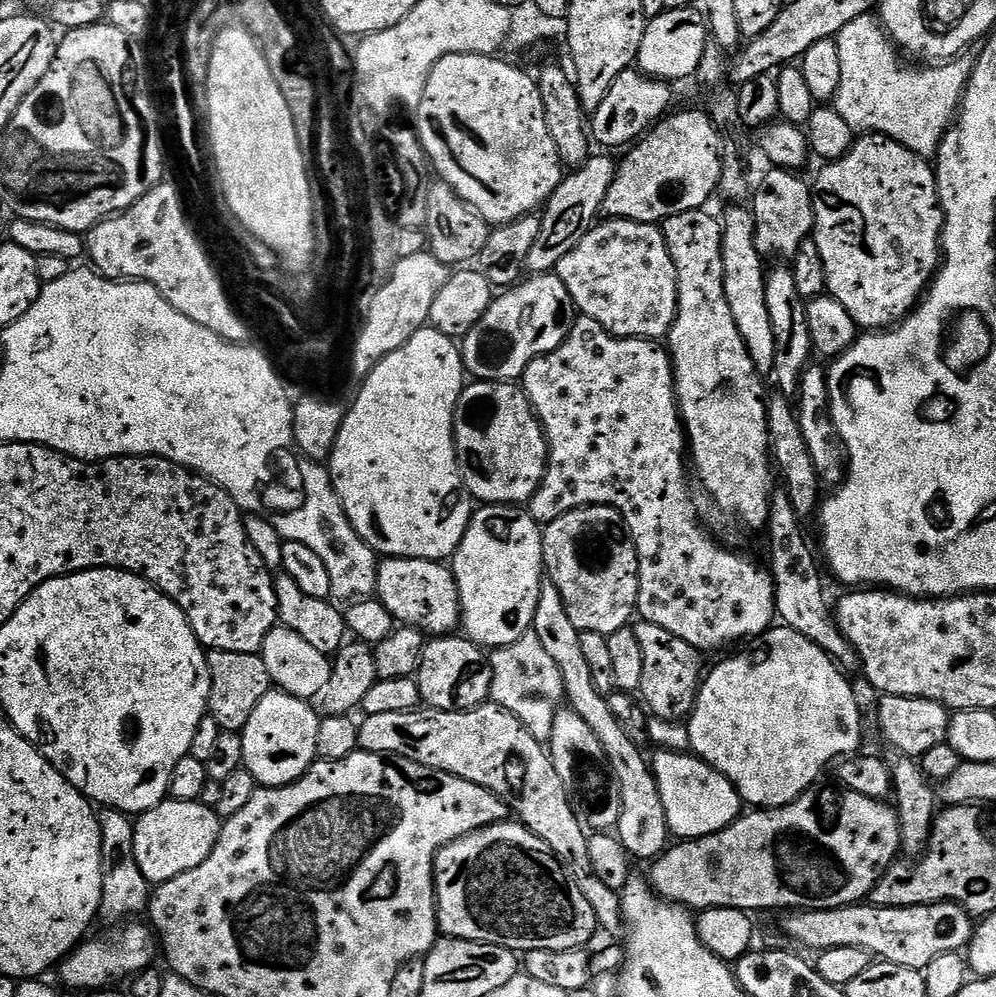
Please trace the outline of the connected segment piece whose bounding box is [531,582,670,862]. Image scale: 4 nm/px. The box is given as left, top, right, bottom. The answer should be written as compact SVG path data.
M550 582L541 583L531 631L536 632L543 649L558 666L564 683L564 700L567 707L573 708L578 718L582 718L582 722L586 722L586 726L594 730L598 742L602 742L602 750L607 756L608 765L611 766L612 775L620 790L620 814L616 835L633 859L653 861L664 854L670 842L666 812L663 809L661 794L658 793L657 780L653 778L651 765L645 756L643 758L639 745L626 736L618 718L611 713L608 697L601 694L598 686L594 686L594 677L590 674L590 666L586 663L582 651L581 632L576 629L574 622L570 622L570 614L566 614L566 602L562 602L558 586Z

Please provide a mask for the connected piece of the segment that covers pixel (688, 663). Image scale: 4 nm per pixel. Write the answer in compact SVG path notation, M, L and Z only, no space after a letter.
M643 622L635 625L638 646L642 646L642 682L639 695L642 704L653 717L668 721L683 721L691 716L696 694L702 683L701 653L694 646L674 638L670 630Z

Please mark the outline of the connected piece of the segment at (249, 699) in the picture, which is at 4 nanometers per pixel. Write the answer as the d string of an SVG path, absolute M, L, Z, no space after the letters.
M222 650L209 651L207 657L210 670L207 715L212 716L214 722L218 722L220 731L243 733L246 722L250 722L250 714L254 714L254 706L258 706L258 702L262 702L262 698L266 698L266 694L274 688L263 655L255 652L238 654L230 650Z

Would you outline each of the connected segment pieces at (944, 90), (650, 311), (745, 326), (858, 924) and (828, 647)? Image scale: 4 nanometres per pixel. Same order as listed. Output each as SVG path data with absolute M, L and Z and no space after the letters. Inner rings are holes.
M869 14L867 16L859 16L858 18L854 18L854 22L850 22L850 26L842 26L842 30L836 35L834 38L836 45L838 46L838 58L842 58L842 82L840 83L840 89L838 90L838 94L836 95L835 101L834 101L834 107L838 114L842 114L842 118L846 118L846 122L848 125L852 128L853 133L856 134L875 134L877 136L889 136L891 140L894 142L898 142L902 146L906 146L910 151L912 152L919 152L921 154L935 154L937 150L940 149L940 143L944 140L944 134L948 131L949 128L952 127L958 113L960 110L960 102L964 99L964 92L968 89L968 83L970 82L970 78L972 77L972 69L969 67L969 65L966 63L963 64L963 59L957 58L955 60L949 60L947 62L940 62L937 63L935 66L920 66L916 68L904 68L904 63L906 63L905 57L901 55L901 53L898 51L895 44L892 43L889 35L887 32L884 31L879 19L875 15Z
M608 218L603 222L597 223L588 229L588 232L578 242L578 246L574 246L574 250L570 250L570 254L566 254L566 258L562 258L562 262L558 262L558 266L554 269L554 274L564 283L566 290L570 290L570 298L576 304L577 309L583 315L594 318L594 322L598 322L602 328L611 332L612 335L629 340L663 341L676 320L676 303L678 302L676 267L670 258L670 250L666 246L666 238L664 237L663 231L657 225L639 224L633 220L613 220Z
M728 206L722 215L722 274L726 286L726 302L730 302L730 314L734 317L734 326L738 326L738 334L742 334L742 342L746 342L746 350L759 370L761 377L768 378L774 373L774 325L770 323L770 310L766 306L766 264L756 245L756 219L752 216L751 207Z
M871 902L847 904L844 908L830 910L814 910L802 908L787 913L782 932L793 945L801 944L804 948L823 950L834 946L858 946L866 950L869 957L879 958L885 964L894 966L910 966L923 970L938 954L964 952L972 941L974 931L973 917L969 916L965 908L951 902L947 904L923 904L909 908L877 908Z
M783 490L773 491L766 525L766 533L768 532L766 564L771 571L772 585L776 591L776 614L779 623L802 634L802 638L810 638L814 646L826 650L828 657L840 667L841 672L859 673L860 657L857 656L856 649L850 646L847 638L840 633L830 604L828 608L828 600L824 597L824 580L820 577L821 565L818 563L814 548L812 553L812 548L804 537L804 528L805 525L798 518L798 514L794 514L794 506L788 493Z

